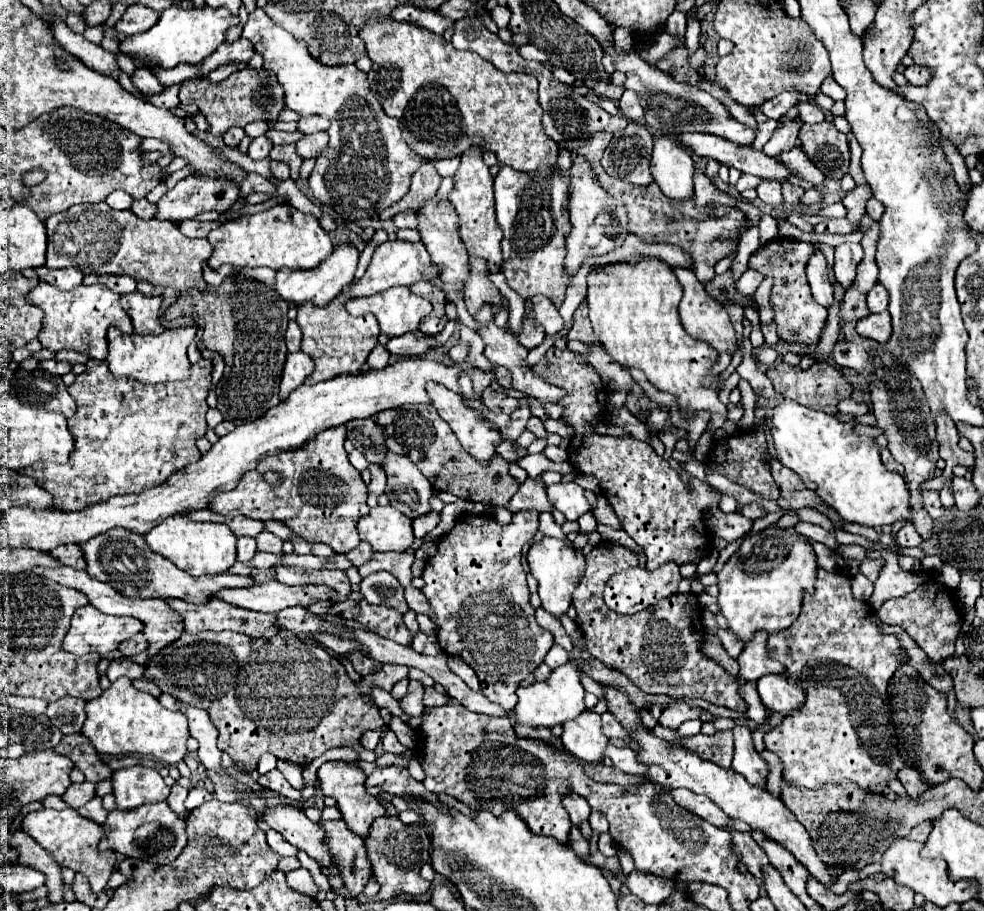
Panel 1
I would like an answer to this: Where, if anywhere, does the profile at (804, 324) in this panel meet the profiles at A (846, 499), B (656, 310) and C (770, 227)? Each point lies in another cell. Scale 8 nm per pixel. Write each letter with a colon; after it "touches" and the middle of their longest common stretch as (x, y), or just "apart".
A: apart
B: apart
C: touches (770, 241)

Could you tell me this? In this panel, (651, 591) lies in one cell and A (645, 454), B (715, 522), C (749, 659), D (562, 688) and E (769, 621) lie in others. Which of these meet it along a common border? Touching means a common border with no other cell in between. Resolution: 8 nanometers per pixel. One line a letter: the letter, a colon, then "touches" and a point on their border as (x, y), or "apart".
A: touches (661, 565)
B: apart
C: apart
D: apart
E: apart

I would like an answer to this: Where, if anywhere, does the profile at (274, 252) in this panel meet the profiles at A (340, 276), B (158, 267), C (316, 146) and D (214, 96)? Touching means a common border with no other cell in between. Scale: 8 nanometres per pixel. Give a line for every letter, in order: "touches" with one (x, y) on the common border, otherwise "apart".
A: touches (310, 267)
B: touches (212, 248)
C: apart
D: apart

